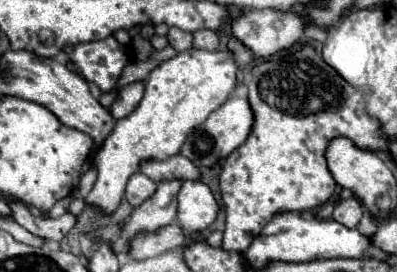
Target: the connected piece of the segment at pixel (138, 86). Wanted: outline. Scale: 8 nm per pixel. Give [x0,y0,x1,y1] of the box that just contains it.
[110,81,144,121]

